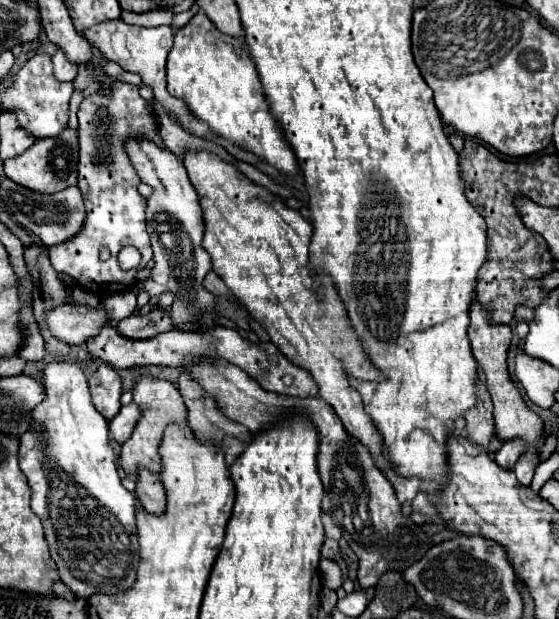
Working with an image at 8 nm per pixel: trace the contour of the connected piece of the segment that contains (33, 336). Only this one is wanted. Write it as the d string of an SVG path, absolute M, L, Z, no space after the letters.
M28 307L22 311L22 325L26 329L26 345L20 349L18 355L26 361L40 361L45 354L45 342Z

